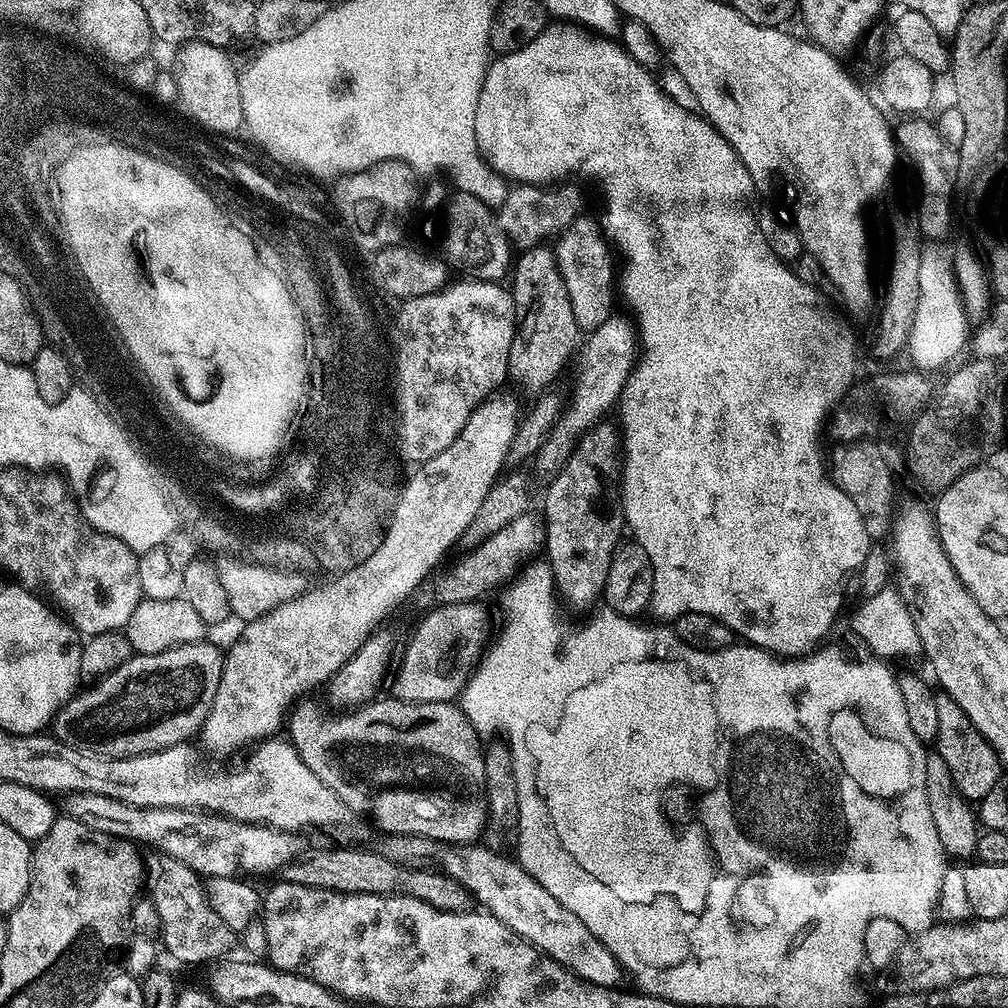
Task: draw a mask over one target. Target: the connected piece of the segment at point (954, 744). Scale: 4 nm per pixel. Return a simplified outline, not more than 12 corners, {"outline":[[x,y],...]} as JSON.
{"outline":[[935,697],[935,751],[979,802],[1002,780],[998,754],[962,706]]}

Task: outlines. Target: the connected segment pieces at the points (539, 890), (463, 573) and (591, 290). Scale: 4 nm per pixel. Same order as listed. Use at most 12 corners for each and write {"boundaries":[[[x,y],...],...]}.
{"boundaries":[[[388,834],[398,864],[439,866],[586,984],[619,985],[606,946],[511,855]],[[534,512],[463,555],[436,586],[443,604],[473,603],[536,556]],[[581,214],[554,240],[581,333],[614,315],[612,256]]]}

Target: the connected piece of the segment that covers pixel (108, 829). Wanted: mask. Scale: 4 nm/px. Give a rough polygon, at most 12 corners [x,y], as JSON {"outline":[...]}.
{"outline":[[70,792],[63,811],[201,878],[287,868],[291,831]]}

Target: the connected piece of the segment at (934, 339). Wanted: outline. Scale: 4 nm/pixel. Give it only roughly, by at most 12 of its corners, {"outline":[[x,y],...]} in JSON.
{"outline":[[947,241],[921,247],[906,354],[917,371],[967,345]]}

